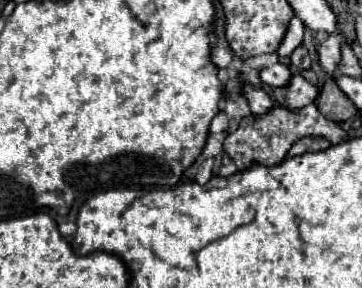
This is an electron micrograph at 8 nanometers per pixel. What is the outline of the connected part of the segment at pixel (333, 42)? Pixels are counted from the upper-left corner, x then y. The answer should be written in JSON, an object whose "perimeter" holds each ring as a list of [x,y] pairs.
{"perimeter":[[[338,32],[338,34],[332,34],[328,36],[320,48],[318,48],[318,60],[320,60],[320,66],[328,72],[328,74],[334,74],[334,70],[338,68],[340,60],[342,60],[342,52],[340,52],[340,46],[346,38]]]}

